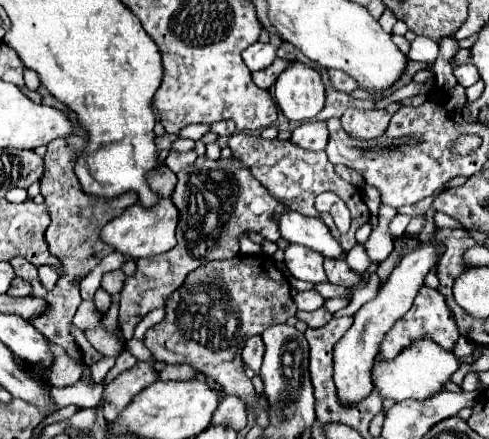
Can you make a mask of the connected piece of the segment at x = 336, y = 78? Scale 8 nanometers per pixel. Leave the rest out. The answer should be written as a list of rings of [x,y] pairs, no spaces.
[[[328,70],[328,72],[330,72],[332,84],[334,84],[336,90],[342,90],[342,92],[354,92],[354,90],[358,90],[358,84],[346,72],[342,72],[342,70]]]

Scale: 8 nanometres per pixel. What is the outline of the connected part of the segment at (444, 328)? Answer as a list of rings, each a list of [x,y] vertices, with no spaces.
[[[422,286],[414,298],[414,304],[412,308],[386,332],[384,340],[382,340],[382,346],[380,346],[380,354],[382,358],[394,358],[404,346],[410,346],[410,342],[414,342],[416,338],[422,338],[422,336],[428,336],[432,340],[436,340],[440,346],[452,350],[454,348],[454,342],[456,338],[460,336],[458,332],[458,326],[456,326],[456,320],[452,316],[452,310],[450,306],[446,304],[444,296],[434,290],[434,288],[428,288],[428,286]]]

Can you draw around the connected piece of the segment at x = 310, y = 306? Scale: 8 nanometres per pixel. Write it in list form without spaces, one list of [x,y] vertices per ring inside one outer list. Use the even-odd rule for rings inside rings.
[[[308,290],[308,292],[298,292],[296,298],[294,298],[294,302],[296,302],[298,310],[308,310],[308,312],[312,312],[312,310],[316,310],[316,308],[322,308],[324,298],[322,298],[316,290]]]

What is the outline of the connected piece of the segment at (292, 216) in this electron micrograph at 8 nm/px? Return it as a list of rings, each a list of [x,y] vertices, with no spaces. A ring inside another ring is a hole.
[[[288,210],[288,212],[278,214],[276,222],[278,222],[280,236],[288,242],[310,246],[312,250],[330,258],[346,256],[346,252],[332,238],[328,226],[320,218],[308,218],[308,216],[302,216],[300,212]]]

